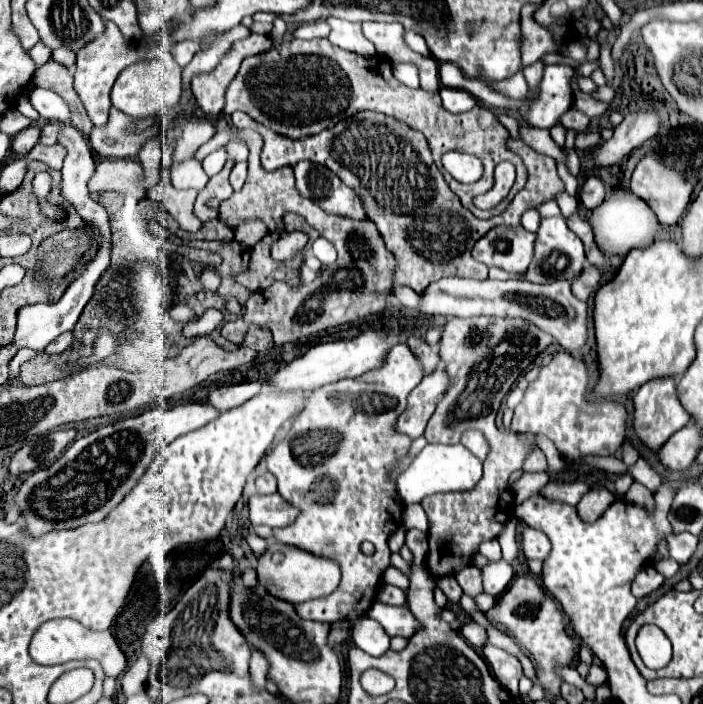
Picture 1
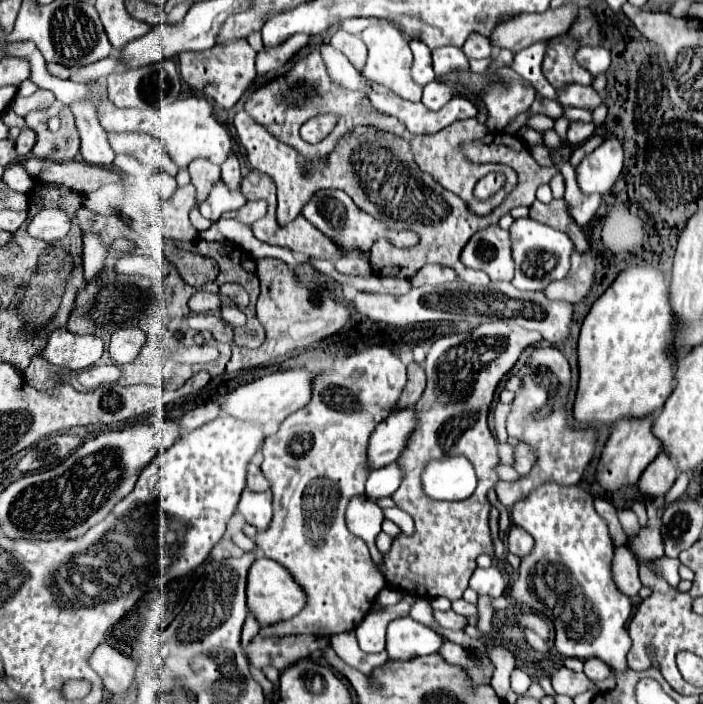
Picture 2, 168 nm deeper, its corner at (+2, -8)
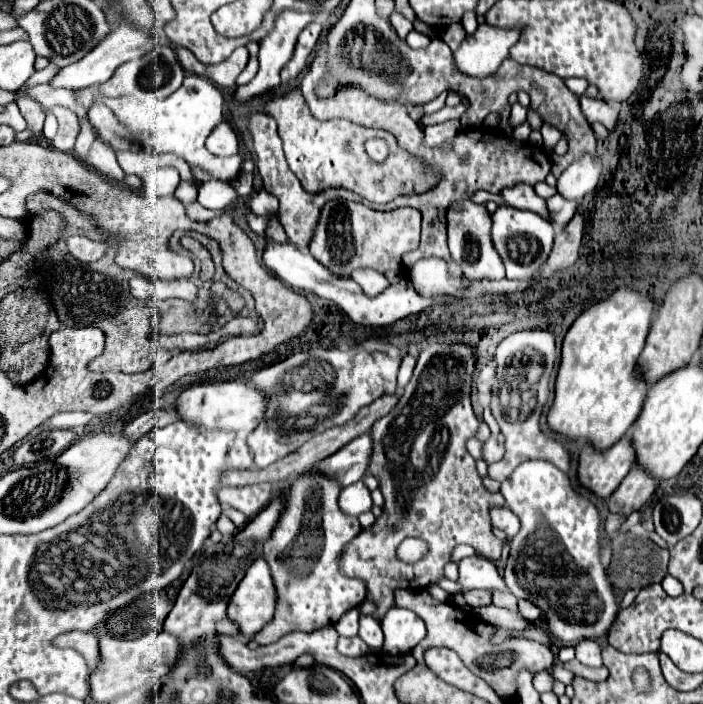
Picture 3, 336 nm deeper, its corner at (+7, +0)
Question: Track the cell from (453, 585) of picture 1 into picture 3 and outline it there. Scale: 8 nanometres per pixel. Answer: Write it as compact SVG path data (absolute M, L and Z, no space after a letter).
M469 590L463 594L465 602L469 608L477 608L477 606L489 606L491 604L491 594L487 590Z

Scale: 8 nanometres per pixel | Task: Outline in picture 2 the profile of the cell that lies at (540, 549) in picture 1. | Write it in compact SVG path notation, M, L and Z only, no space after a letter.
M518 526L510 528L510 532L508 532L508 550L512 554L522 558L522 556L526 556L532 550L532 546L534 546L534 540L532 540L532 536L526 530L522 530Z

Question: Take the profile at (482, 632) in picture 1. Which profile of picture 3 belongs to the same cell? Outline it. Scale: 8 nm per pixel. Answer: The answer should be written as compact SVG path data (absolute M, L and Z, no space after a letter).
M399 606L389 608L381 620L381 628L385 634L383 652L391 656L401 656L413 650L425 638L423 620L415 612Z

